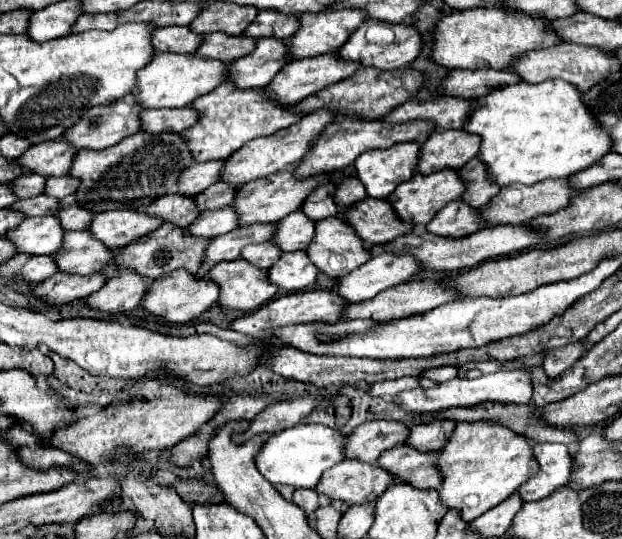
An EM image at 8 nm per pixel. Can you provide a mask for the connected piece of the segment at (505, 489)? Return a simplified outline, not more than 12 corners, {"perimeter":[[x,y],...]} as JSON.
{"perimeter":[[458,423],[440,501],[474,521],[536,475],[532,441]]}

